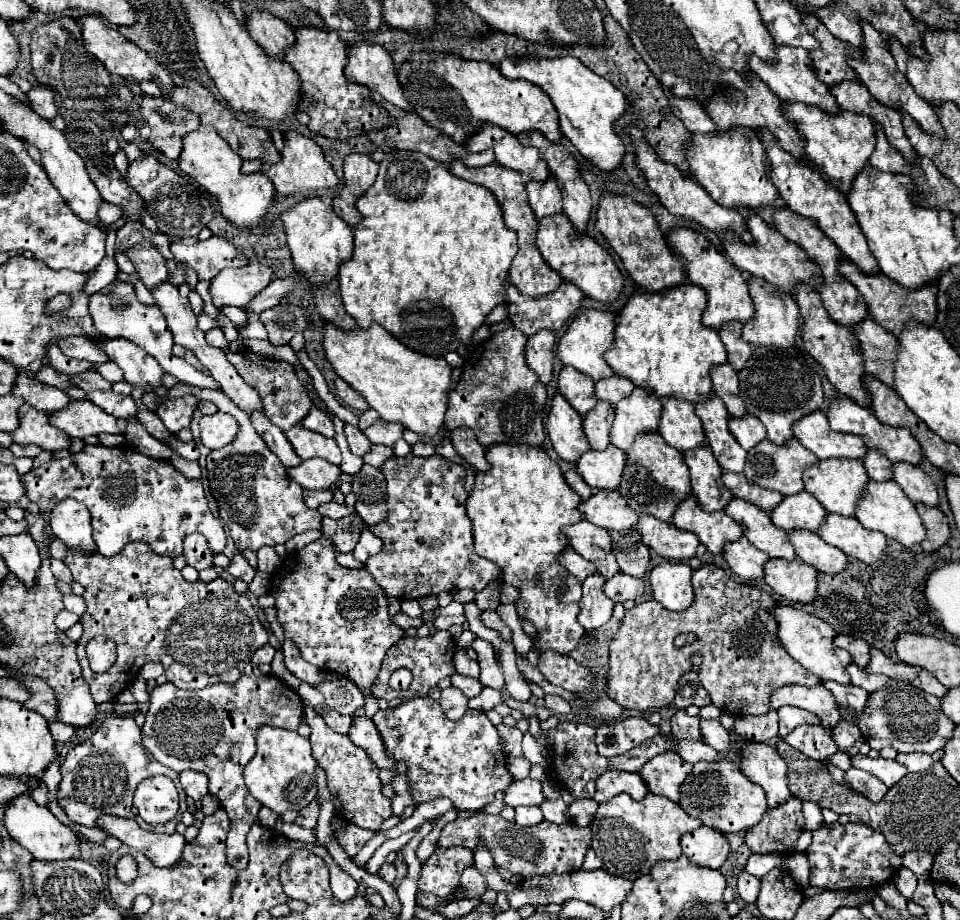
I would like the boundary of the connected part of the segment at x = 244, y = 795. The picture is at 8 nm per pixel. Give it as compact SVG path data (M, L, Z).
M249 663L237 683L217 683L211 687L205 687L201 691L185 691L175 687L173 683L157 685L151 693L149 711L145 725L141 729L143 733L143 747L165 767L181 773L185 769L201 771L209 777L209 793L215 795L221 801L221 807L227 811L231 819L231 829L227 833L227 863L235 869L247 867L247 845L245 835L249 827L255 823L259 809L263 807L249 791L243 779L245 765L255 755L255 733L261 725L273 725L287 731L297 731L299 723L303 719L303 701L287 683L277 679L275 675L265 675L259 671L255 663Z

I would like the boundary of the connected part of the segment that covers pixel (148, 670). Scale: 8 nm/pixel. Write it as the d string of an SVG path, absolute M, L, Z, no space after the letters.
M145 663L141 667L141 677L143 679L157 679L159 675L163 675L163 665L161 663Z

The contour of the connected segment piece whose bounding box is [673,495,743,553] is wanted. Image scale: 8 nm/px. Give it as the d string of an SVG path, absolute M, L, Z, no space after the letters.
M687 495L673 513L673 525L691 531L711 553L723 553L723 543L739 539L743 535L739 523L725 511L707 513L699 507L693 495Z

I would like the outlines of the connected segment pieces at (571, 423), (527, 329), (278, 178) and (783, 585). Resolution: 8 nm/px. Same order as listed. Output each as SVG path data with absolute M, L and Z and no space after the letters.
M555 393L549 407L547 435L557 455L569 463L575 463L579 455L589 449L581 421L581 415L567 403L567 399L561 393Z
M507 279L507 283L505 283L505 303L507 303L507 311L509 311L509 319L511 319L511 323L513 323L513 327L517 327L519 331L523 331L525 335L535 335L537 331L541 331L541 329L549 329L549 331L559 331L573 315L575 315L575 311L579 309L579 303L581 303L581 299L583 299L583 293L579 291L579 287L575 287L573 283L567 283L565 279L563 279L563 283L559 285L559 291L555 291L555 293L551 293L551 295L545 295L543 299L527 299L527 295L519 295L519 291L515 291L515 285L513 283L509 283L509 279Z
M287 131L283 135L283 149L281 149L279 163L263 163L263 161L251 159L251 161L243 161L241 171L243 173L263 171L273 181L277 195L291 195L291 193L301 193L307 189L325 189L325 187L335 187L339 183L333 167L325 161L323 149L313 139L309 139L297 131Z
M769 559L763 579L777 595L795 603L809 603L817 595L817 571L801 559Z

